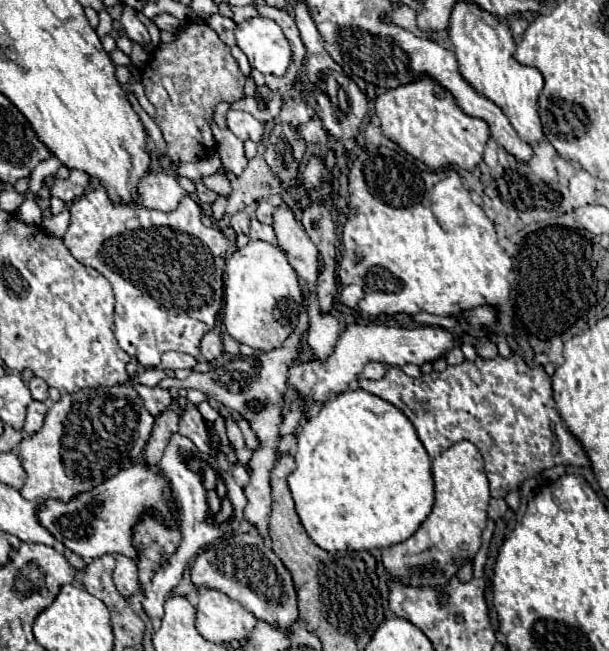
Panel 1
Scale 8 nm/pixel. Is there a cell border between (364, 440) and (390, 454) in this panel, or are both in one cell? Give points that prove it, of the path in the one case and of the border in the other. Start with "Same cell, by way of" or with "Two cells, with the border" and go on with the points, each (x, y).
Same cell, by way of (380, 450)

